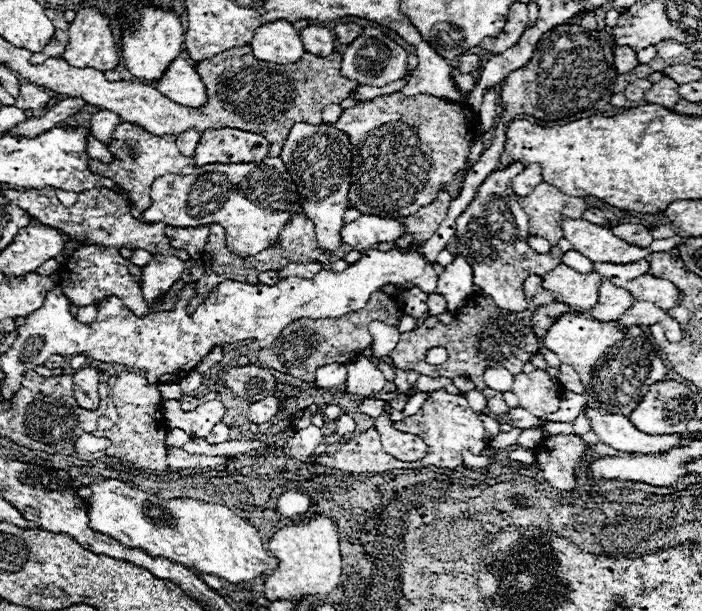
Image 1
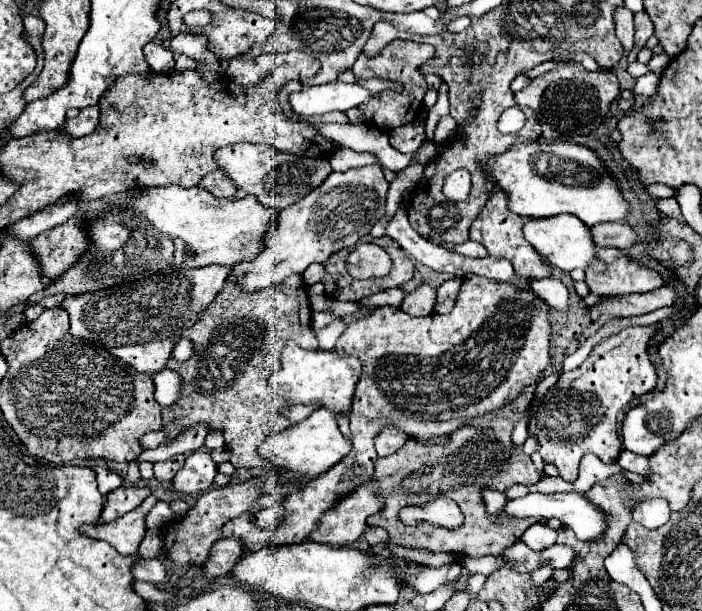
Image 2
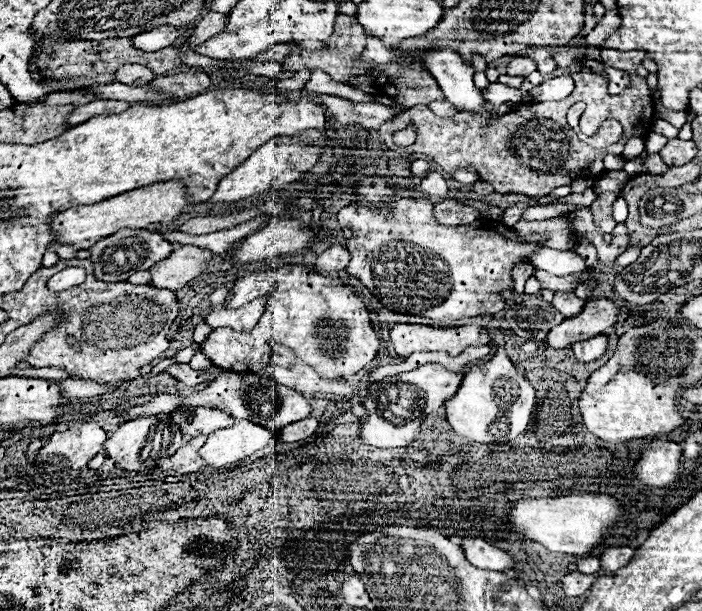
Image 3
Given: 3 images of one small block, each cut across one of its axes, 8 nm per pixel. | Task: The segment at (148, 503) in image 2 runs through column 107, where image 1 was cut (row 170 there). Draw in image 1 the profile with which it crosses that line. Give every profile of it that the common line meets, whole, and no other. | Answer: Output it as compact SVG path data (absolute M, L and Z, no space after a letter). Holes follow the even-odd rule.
M532 164L532 166L526 166L522 170L522 174L516 176L516 182L512 184L512 190L514 190L516 196L528 196L540 182L542 182L542 168Z

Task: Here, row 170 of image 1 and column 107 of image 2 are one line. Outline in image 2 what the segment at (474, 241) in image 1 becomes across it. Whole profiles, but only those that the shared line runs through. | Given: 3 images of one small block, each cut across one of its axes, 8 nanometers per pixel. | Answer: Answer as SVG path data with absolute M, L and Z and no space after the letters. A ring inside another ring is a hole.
M120 486L120 488L112 490L106 496L104 510L102 510L100 518L104 522L108 522L108 520L114 520L116 516L122 516L126 512L132 512L132 510L136 510L142 504L142 500L146 496L150 496L150 488L148 486L136 486L136 488Z

